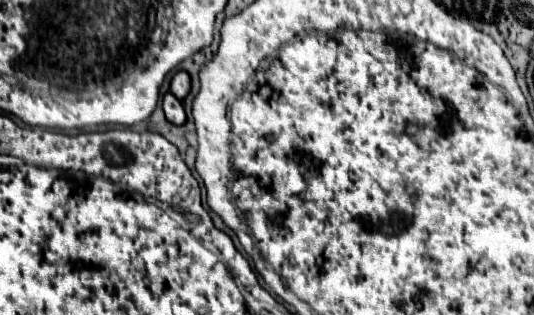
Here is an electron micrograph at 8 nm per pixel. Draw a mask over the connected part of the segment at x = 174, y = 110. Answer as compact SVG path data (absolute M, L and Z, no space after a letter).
M170 92L164 96L162 106L164 106L164 114L166 114L168 122L172 122L176 126L180 126L180 124L186 122L186 112L182 108L182 102L178 98L174 98Z

